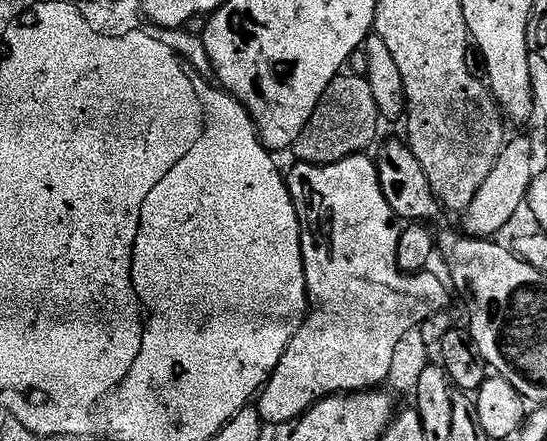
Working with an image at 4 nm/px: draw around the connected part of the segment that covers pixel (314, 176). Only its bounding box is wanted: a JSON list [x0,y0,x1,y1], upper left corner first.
[256,156,451,423]

